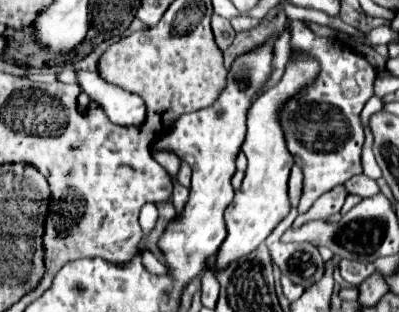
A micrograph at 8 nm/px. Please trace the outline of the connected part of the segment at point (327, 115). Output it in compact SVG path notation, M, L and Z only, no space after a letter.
M289 22L291 58L307 54L319 60L319 74L313 86L307 86L295 98L289 98L279 114L283 136L295 164L303 170L303 192L299 212L307 212L311 204L327 190L345 184L351 176L361 174L361 146L365 140L361 110L373 96L375 68L357 52L333 38L315 36L303 22Z

